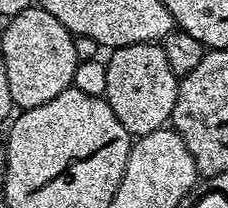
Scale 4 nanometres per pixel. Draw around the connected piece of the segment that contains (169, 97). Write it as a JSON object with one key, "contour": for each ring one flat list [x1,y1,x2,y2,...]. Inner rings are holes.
{"contour":[[161,44,120,47,109,54,107,69,106,102,116,111,116,119,124,123,131,138,137,139,157,129,167,128,172,111,176,107,176,95,180,78,168,67]]}

